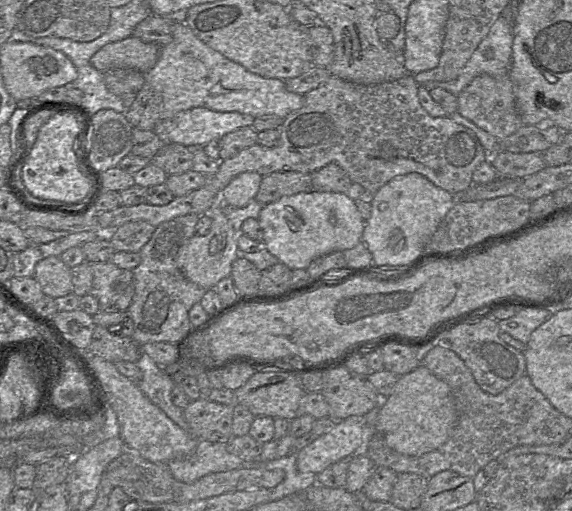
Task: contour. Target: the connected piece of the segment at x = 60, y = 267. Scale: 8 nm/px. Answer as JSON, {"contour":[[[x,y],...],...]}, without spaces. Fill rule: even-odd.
{"contour":[[[57,256],[43,258],[36,264],[33,277],[41,286],[42,293],[54,299],[73,292],[71,268],[65,265]]]}

